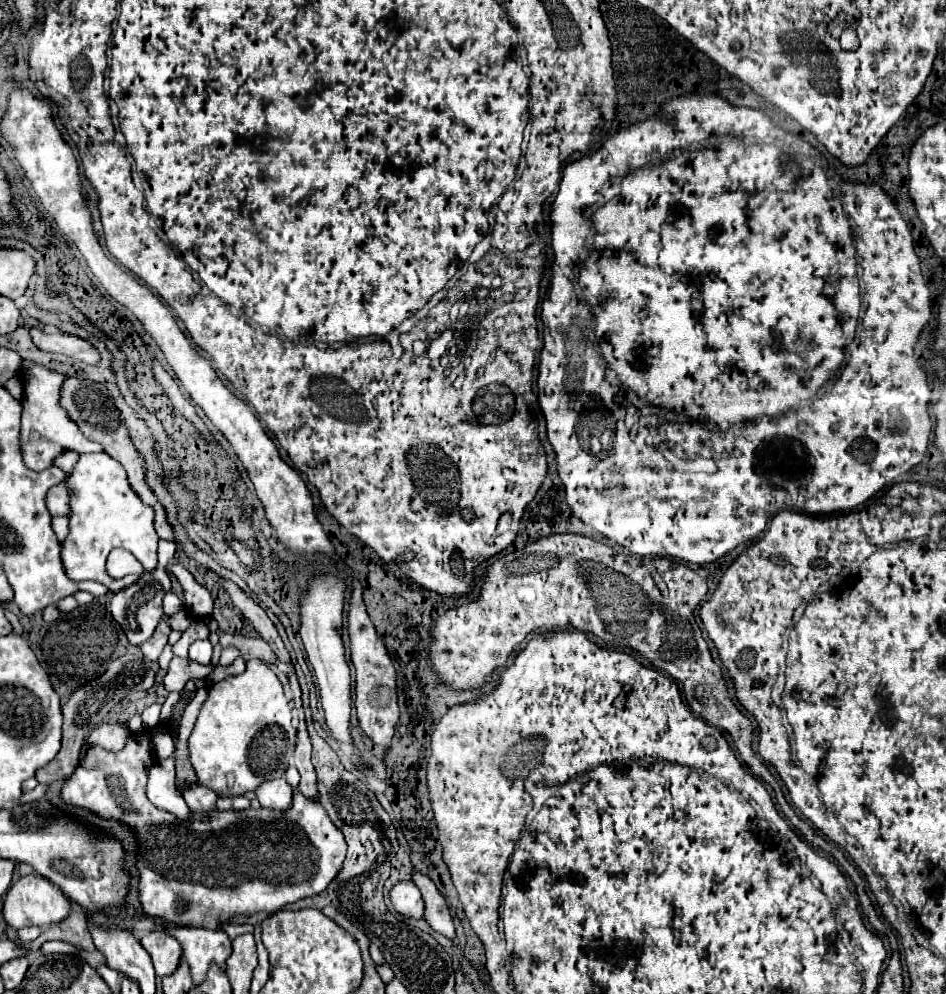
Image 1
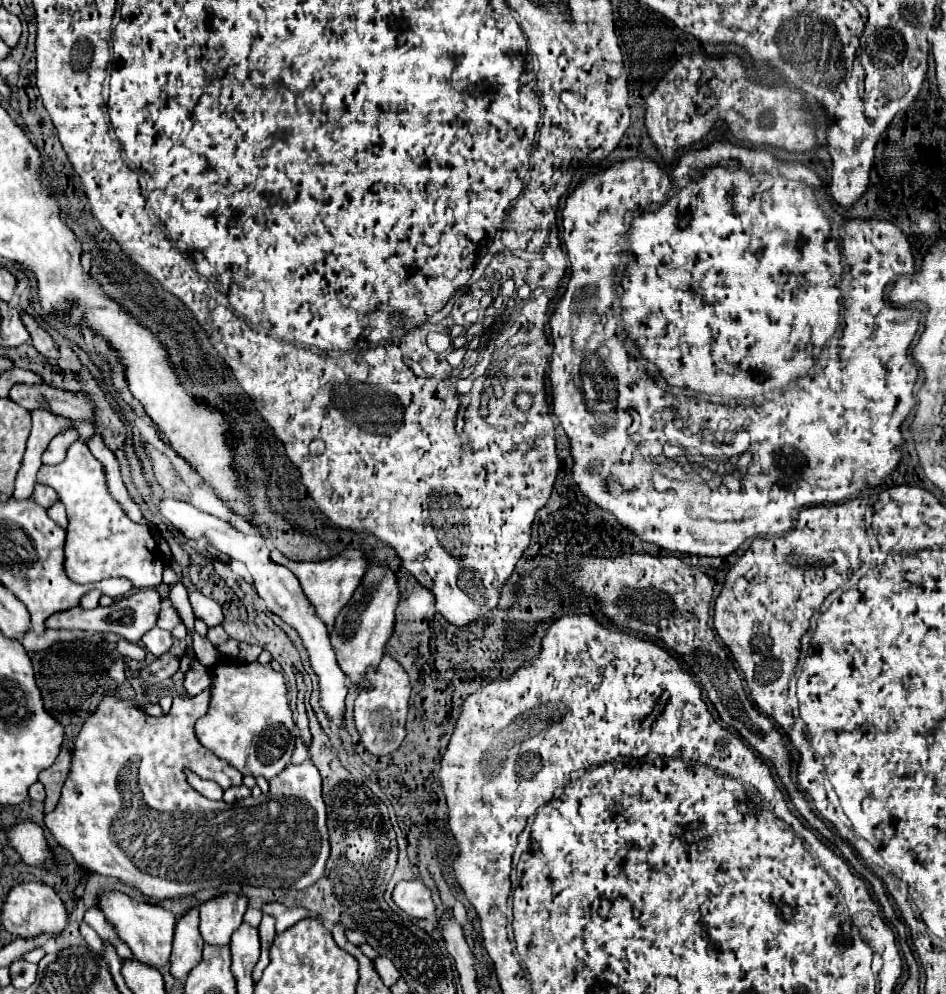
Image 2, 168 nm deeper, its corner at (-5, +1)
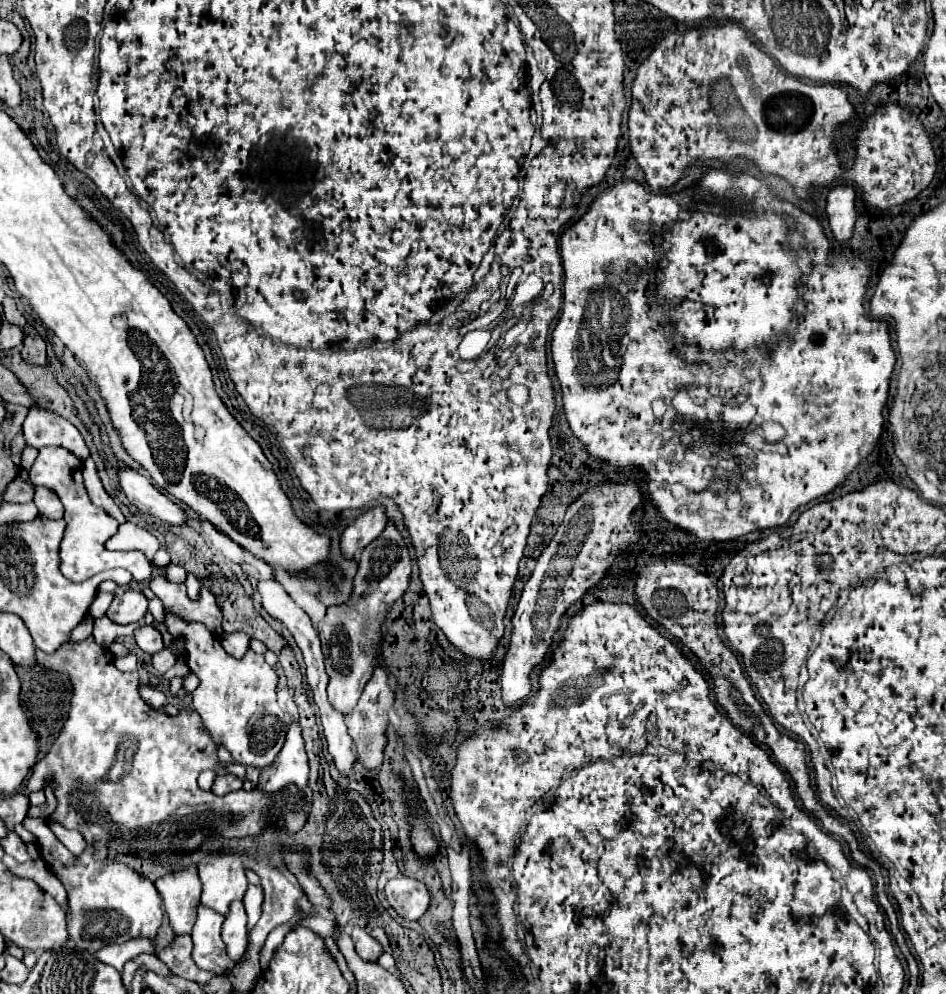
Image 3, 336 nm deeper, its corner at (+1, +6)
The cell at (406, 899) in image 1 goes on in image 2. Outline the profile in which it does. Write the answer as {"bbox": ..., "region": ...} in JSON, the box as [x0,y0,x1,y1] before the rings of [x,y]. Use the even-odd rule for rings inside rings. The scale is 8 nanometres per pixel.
{"bbox":[392,881,436,919],"region":[[[400,881],[392,893],[394,903],[408,915],[418,919],[428,919],[436,913],[430,889],[420,881]]]}

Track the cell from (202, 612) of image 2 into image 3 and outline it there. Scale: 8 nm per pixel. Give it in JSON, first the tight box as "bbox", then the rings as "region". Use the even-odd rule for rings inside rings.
{"bbox":[166,564,186,584],"region":[[[168,564],[168,568],[166,568],[166,574],[168,574],[168,582],[176,582],[176,584],[184,584],[184,580],[186,580],[186,570],[182,568],[182,566],[178,566],[178,564]]]}

